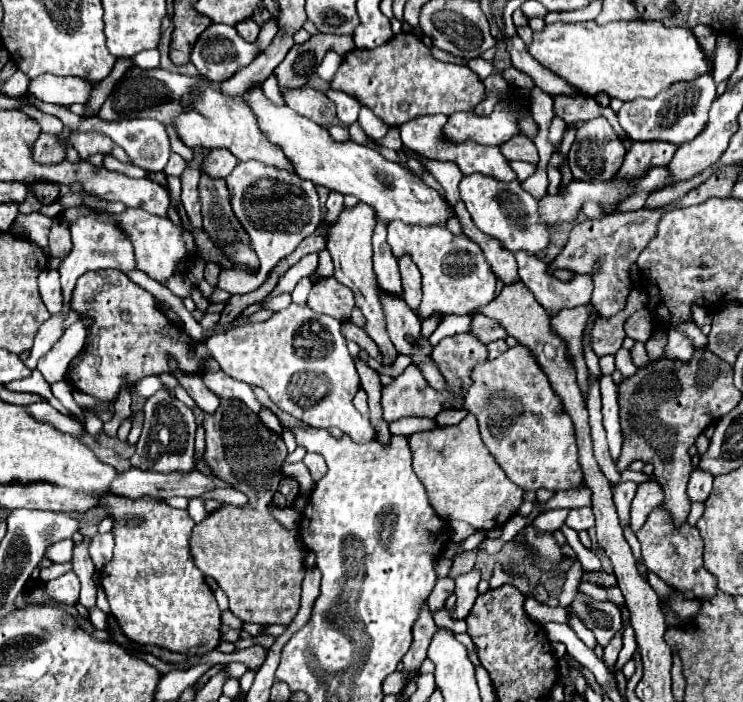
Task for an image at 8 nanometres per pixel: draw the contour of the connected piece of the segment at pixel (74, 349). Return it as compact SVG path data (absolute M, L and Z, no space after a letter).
M81 322L71 324L63 338L37 362L37 370L43 374L47 382L59 382L65 378L69 362L79 354L85 342L85 326Z

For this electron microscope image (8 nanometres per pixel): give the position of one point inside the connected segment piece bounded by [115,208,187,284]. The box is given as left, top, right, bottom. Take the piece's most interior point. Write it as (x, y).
(158, 245)

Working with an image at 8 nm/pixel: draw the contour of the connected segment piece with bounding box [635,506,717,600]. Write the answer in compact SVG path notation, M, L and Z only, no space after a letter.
M659 506L651 510L645 524L635 534L641 542L641 556L647 570L663 578L663 582L667 582L675 592L679 594L693 592L697 600L715 596L717 582L715 582L715 576L703 566L703 560L701 560L703 540L695 526L689 526L687 522L683 522L681 526L675 526L671 514L663 506Z

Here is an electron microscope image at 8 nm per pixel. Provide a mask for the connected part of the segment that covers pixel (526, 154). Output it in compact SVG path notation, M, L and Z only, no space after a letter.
M515 134L515 138L509 138L507 142L503 142L501 154L507 160L525 160L525 162L533 162L533 164L539 162L537 148L535 148L533 140L529 140L523 134Z

